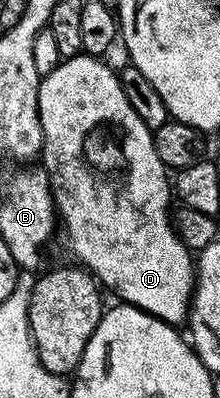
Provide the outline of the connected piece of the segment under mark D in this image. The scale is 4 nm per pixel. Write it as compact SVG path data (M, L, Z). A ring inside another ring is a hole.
M79 54L77 58L63 60L59 66L52 71L47 78L41 79L38 83L38 115L42 125L42 152L40 155L41 169L46 171L50 178L50 189L54 191L54 208L57 217L60 219L60 226L66 229L66 238L70 241L70 250L75 254L77 261L85 269L94 275L95 279L103 287L106 286L114 294L119 294L121 301L128 306L135 306L141 310L146 310L152 316L171 324L185 323L190 313L190 299L194 296L194 283L196 281L196 262L192 257L192 250L183 242L179 231L174 231L174 226L170 223L170 198L172 202L172 182L168 175L168 167L162 163L160 156L156 156L154 151L154 136L152 131L132 112L132 104L128 104L128 96L124 96L122 79L117 73L114 74L105 66L103 59L89 54ZM118 126L126 126L126 162L130 162L130 182L126 182L126 190L122 190L122 198L118 198ZM90 150L98 150L98 158L106 158L106 166L97 166L94 170L94 182L90 182Z

